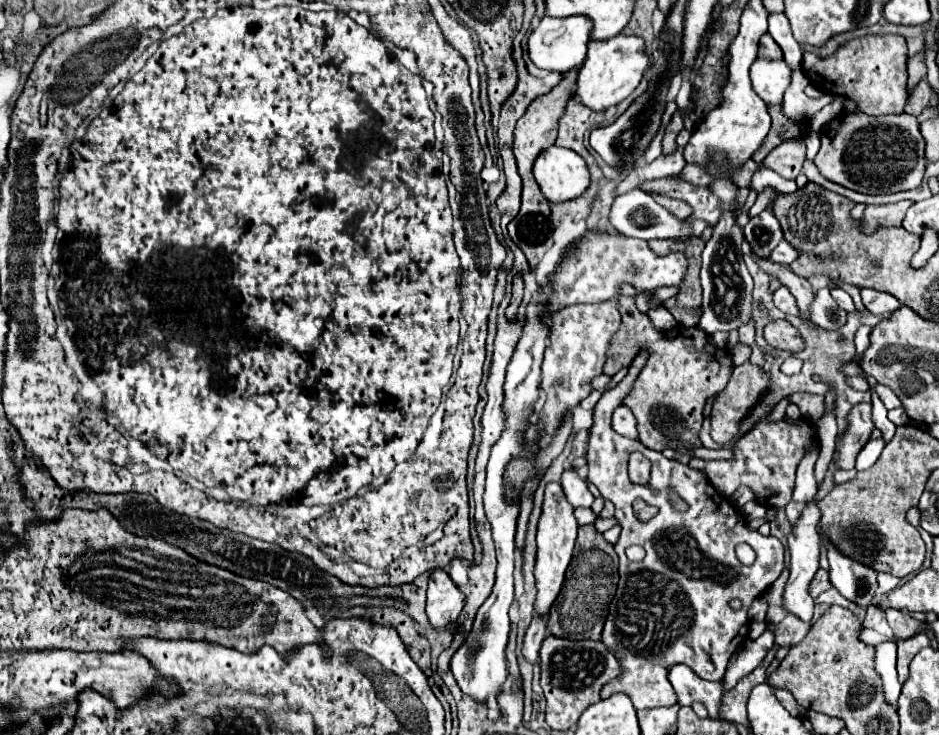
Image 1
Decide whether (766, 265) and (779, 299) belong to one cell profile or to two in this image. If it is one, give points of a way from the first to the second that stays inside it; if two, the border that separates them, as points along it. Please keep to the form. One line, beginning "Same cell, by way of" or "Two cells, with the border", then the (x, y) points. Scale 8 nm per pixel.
Two cells, with the border (782, 285), (785, 285), (790, 290), (790, 293), (792, 293), (792, 295), (796, 298), (797, 308), (800, 308), (800, 316)

